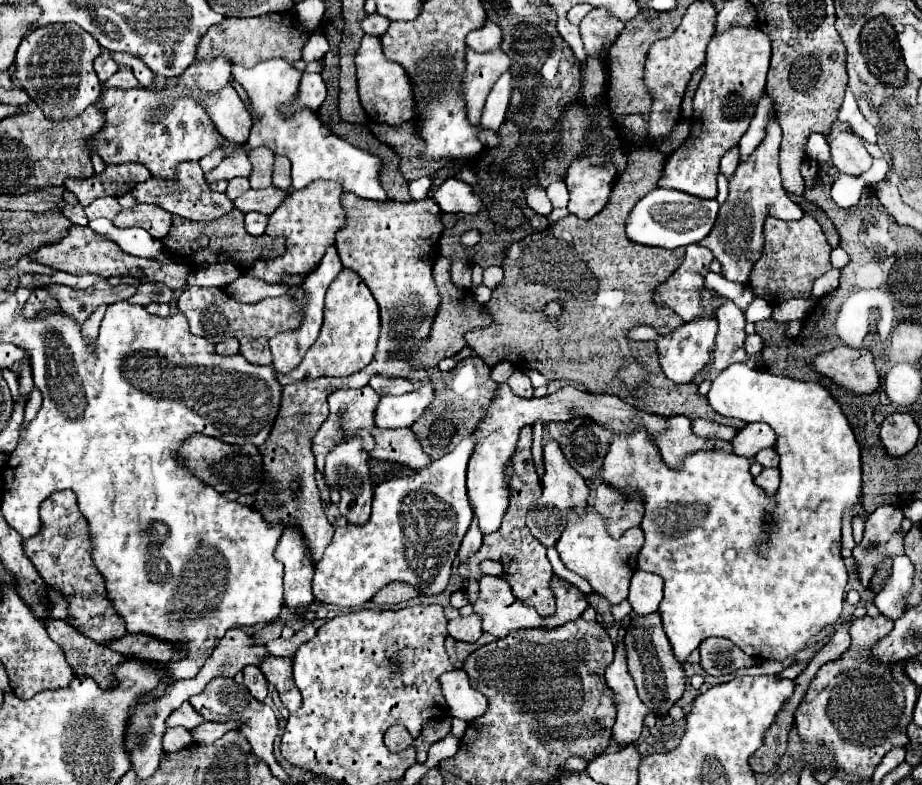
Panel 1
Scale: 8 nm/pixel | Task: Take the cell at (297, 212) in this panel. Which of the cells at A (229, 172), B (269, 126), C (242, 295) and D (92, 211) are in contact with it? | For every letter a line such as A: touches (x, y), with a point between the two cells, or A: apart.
A: apart
B: touches (320, 180)
C: touches (262, 279)
D: apart

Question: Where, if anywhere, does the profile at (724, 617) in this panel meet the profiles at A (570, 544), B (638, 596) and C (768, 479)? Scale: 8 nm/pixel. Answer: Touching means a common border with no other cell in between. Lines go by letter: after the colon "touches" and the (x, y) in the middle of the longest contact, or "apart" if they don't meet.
A: touches (641, 546)
B: touches (662, 585)
C: touches (763, 489)

